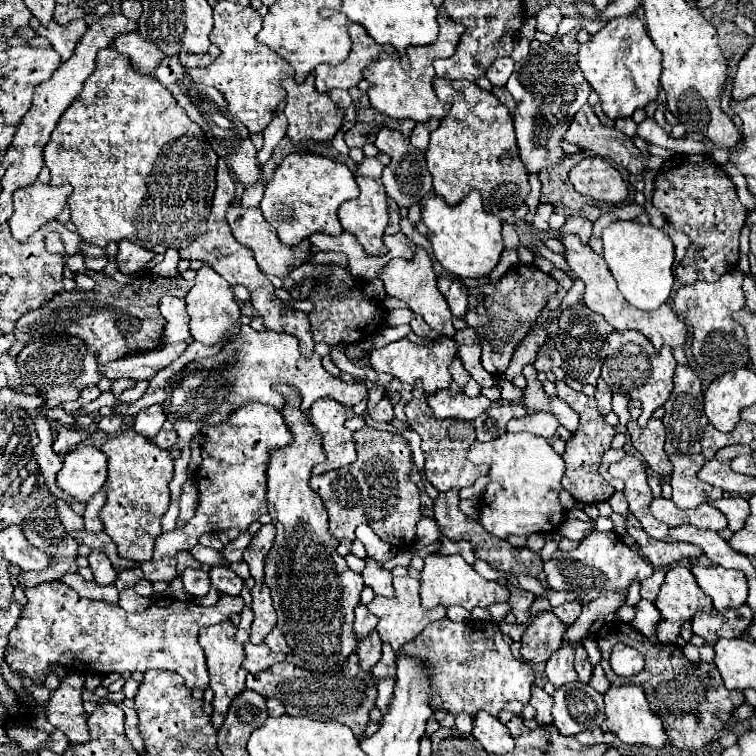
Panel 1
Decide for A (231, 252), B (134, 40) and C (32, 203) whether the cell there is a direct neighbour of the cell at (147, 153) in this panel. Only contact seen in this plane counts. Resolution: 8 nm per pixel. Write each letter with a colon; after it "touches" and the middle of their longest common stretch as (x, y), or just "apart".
A: touches (208, 209)
B: touches (130, 63)
C: touches (64, 185)

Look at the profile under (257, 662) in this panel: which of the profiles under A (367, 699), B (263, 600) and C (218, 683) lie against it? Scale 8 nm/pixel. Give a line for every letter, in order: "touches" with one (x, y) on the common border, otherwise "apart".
A: touches (267, 668)
B: touches (255, 644)
C: touches (244, 659)

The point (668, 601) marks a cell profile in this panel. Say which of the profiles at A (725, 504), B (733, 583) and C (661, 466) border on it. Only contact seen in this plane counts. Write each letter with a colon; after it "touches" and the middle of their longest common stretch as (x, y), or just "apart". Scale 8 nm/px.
A: apart
B: touches (701, 587)
C: apart

